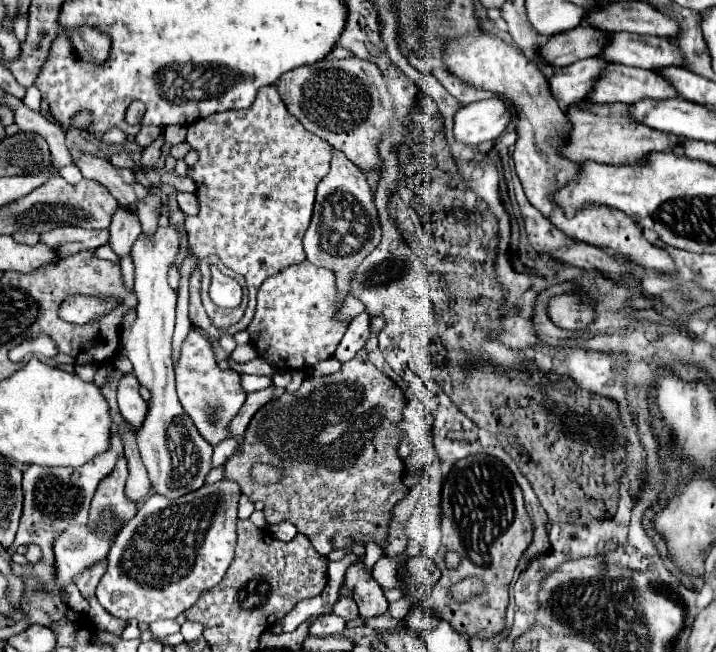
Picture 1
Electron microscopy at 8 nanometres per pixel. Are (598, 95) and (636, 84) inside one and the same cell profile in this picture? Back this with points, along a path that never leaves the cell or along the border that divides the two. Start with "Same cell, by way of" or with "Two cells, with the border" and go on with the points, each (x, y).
Same cell, by way of (627, 89)

